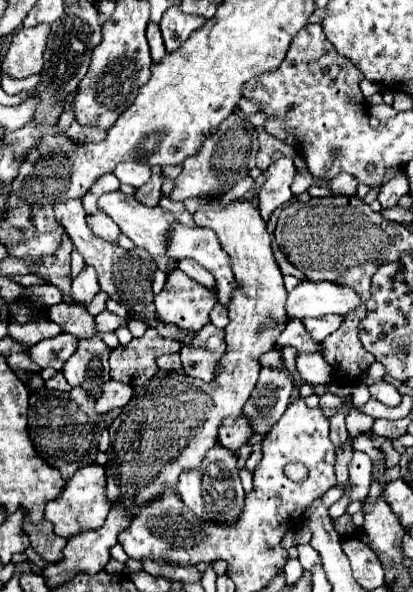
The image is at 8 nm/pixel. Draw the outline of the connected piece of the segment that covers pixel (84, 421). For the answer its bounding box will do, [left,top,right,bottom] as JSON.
[29,386,103,480]

